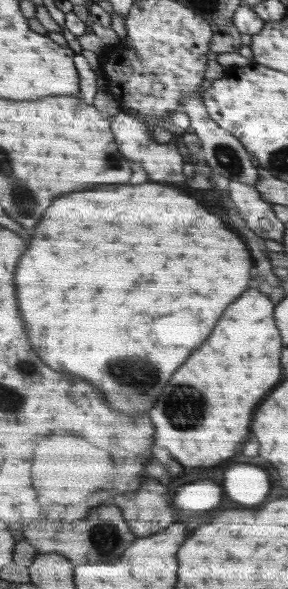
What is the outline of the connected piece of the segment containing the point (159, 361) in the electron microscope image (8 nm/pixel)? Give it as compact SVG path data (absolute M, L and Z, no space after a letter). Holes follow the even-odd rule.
M162 183L118 185L70 193L50 205L50 213L42 217L42 225L38 225L30 241L30 253L26 253L26 257L22 257L22 265L18 265L18 293L22 293L22 313L26 313L26 325L30 325L30 341L34 341L34 349L42 353L42 361L46 361L46 365L52 369L60 369L62 365L62 369L70 369L68 373L94 381L94 385L110 397L108 401L114 409L122 409L126 415L142 415L156 403L176 367L180 367L182 361L186 361L190 353L210 337L222 311L248 289L250 269L252 259L246 245L228 227L224 229L224 223L206 211L196 199ZM134 259L170 265L166 279L160 281L184 285L182 293L188 291L188 295L198 293L206 297L206 313L194 313L200 317L200 323L194 327L202 327L202 339L200 333L196 333L198 337L194 341L186 341L186 331L180 331L180 347L158 349L156 337L148 333L148 327L140 327L132 333L128 345L114 345L116 311L112 291L114 283L128 283L128 263Z

